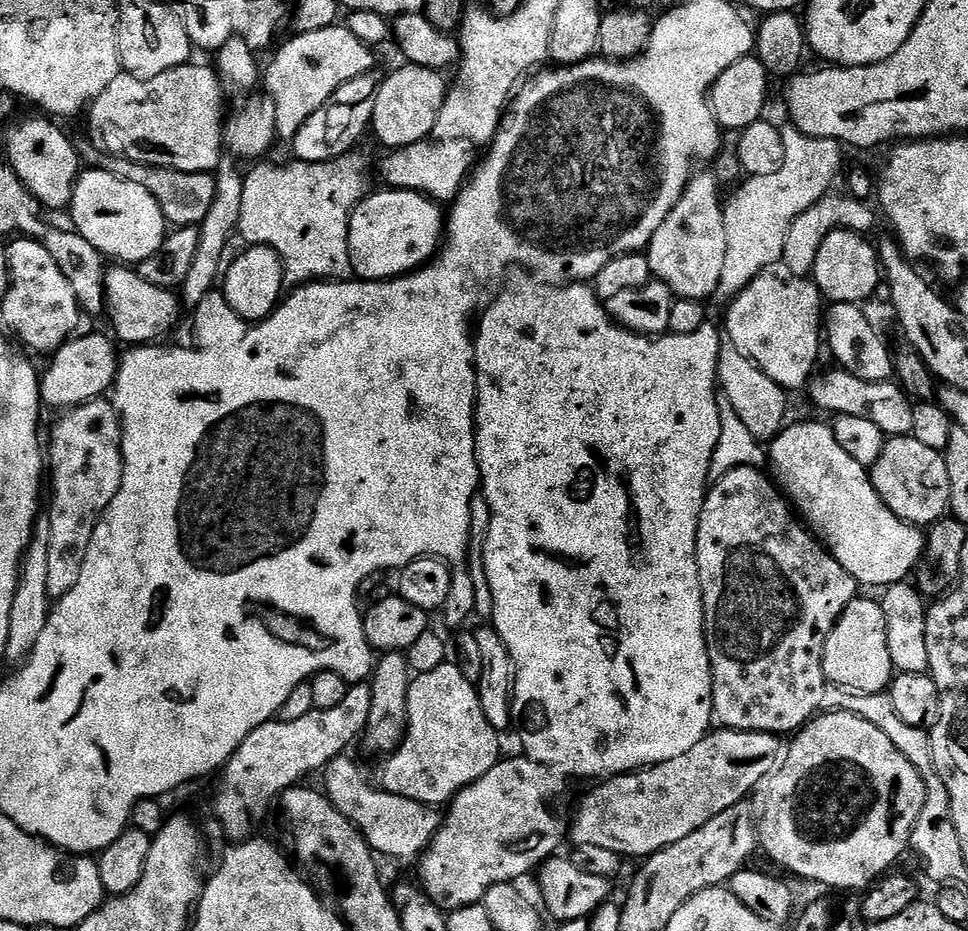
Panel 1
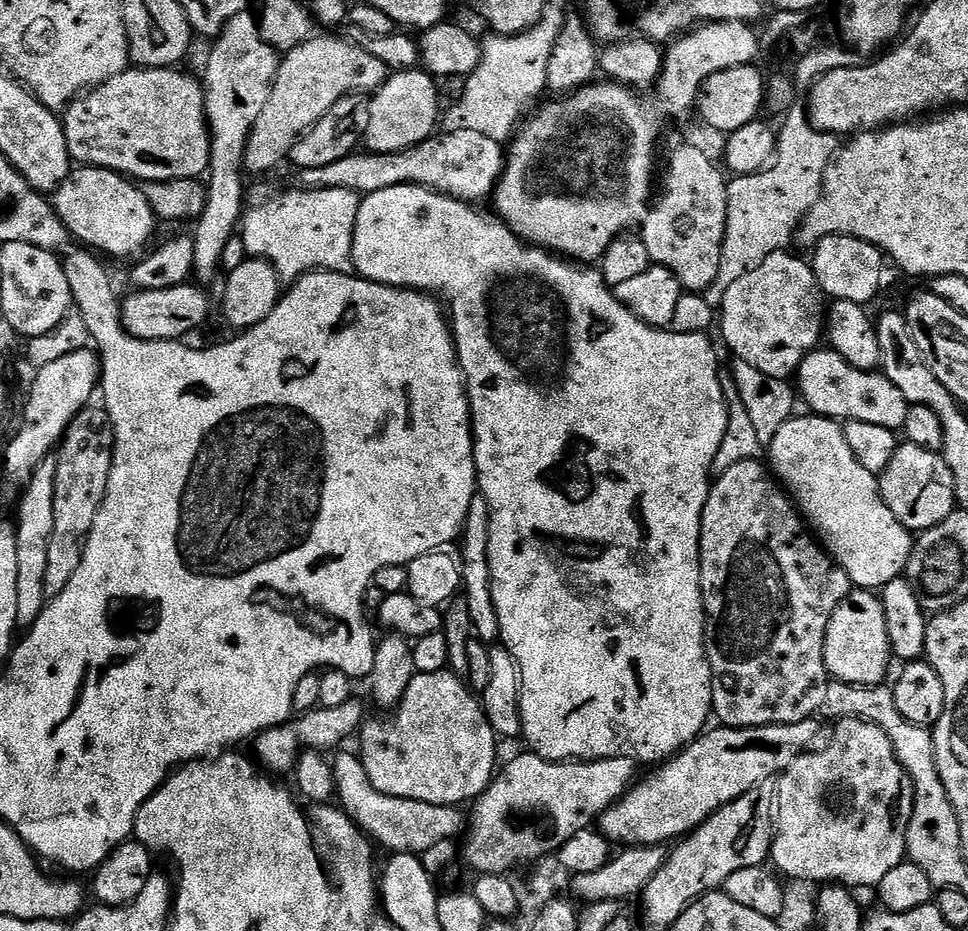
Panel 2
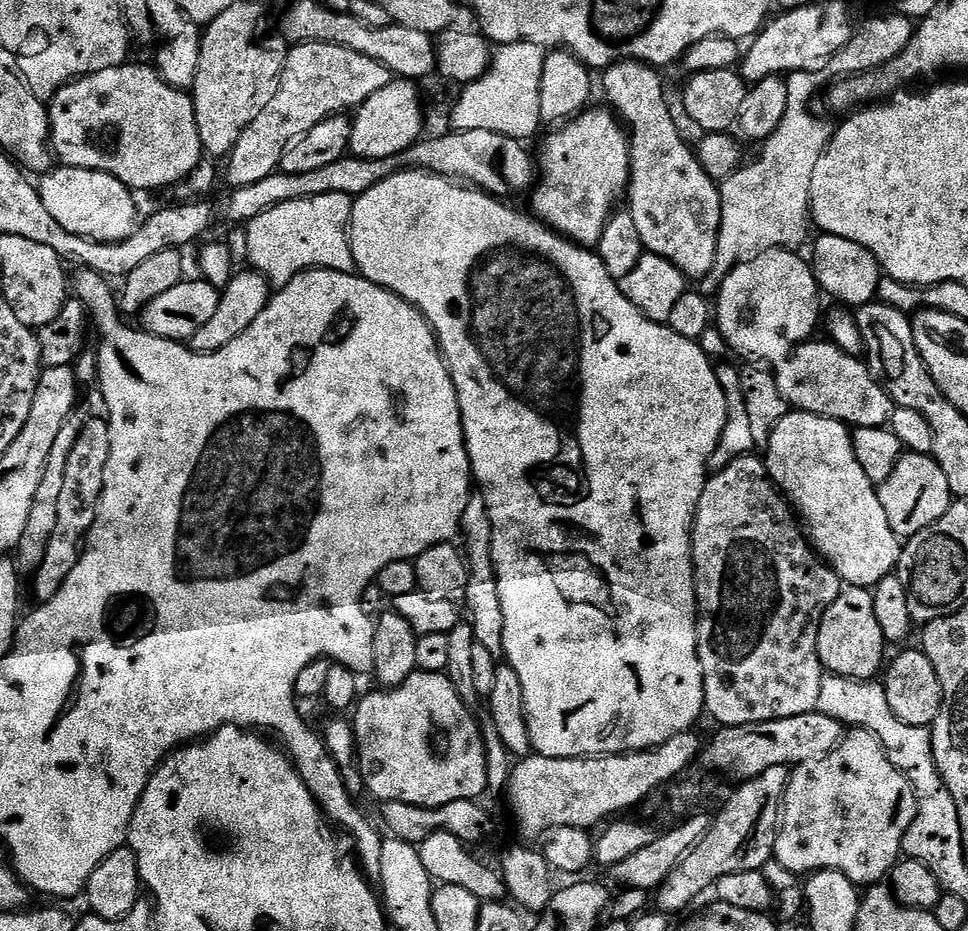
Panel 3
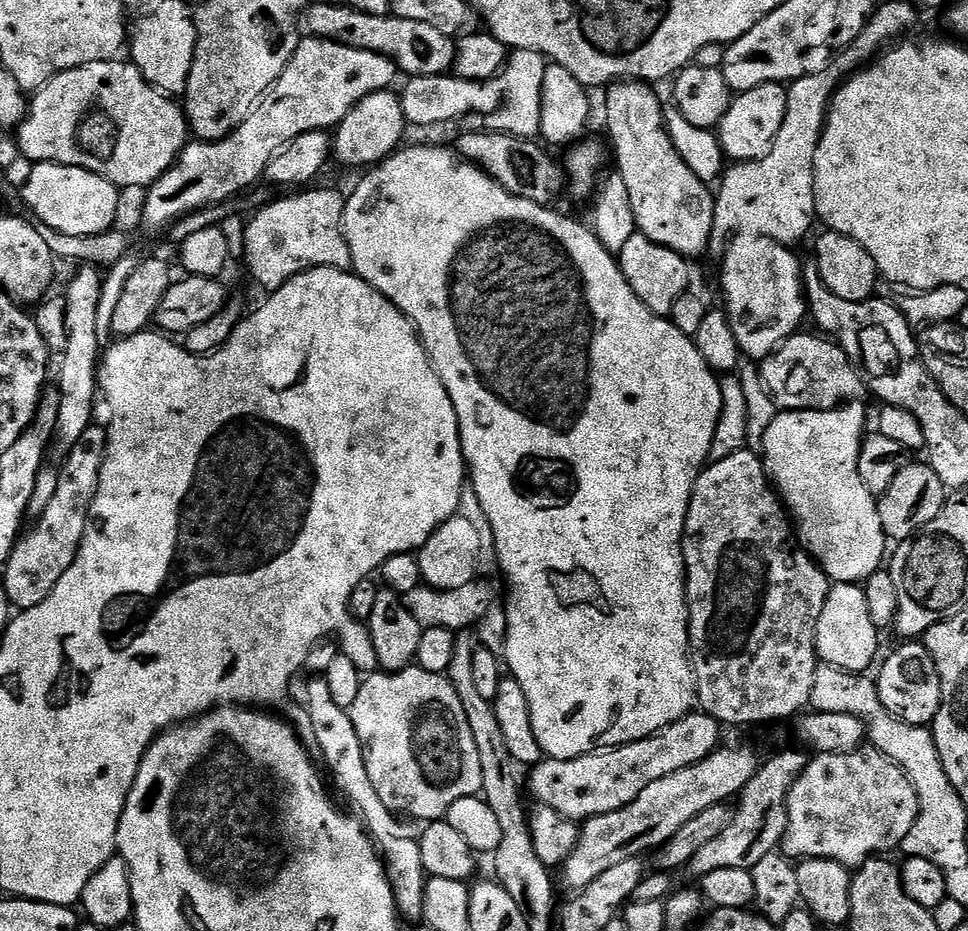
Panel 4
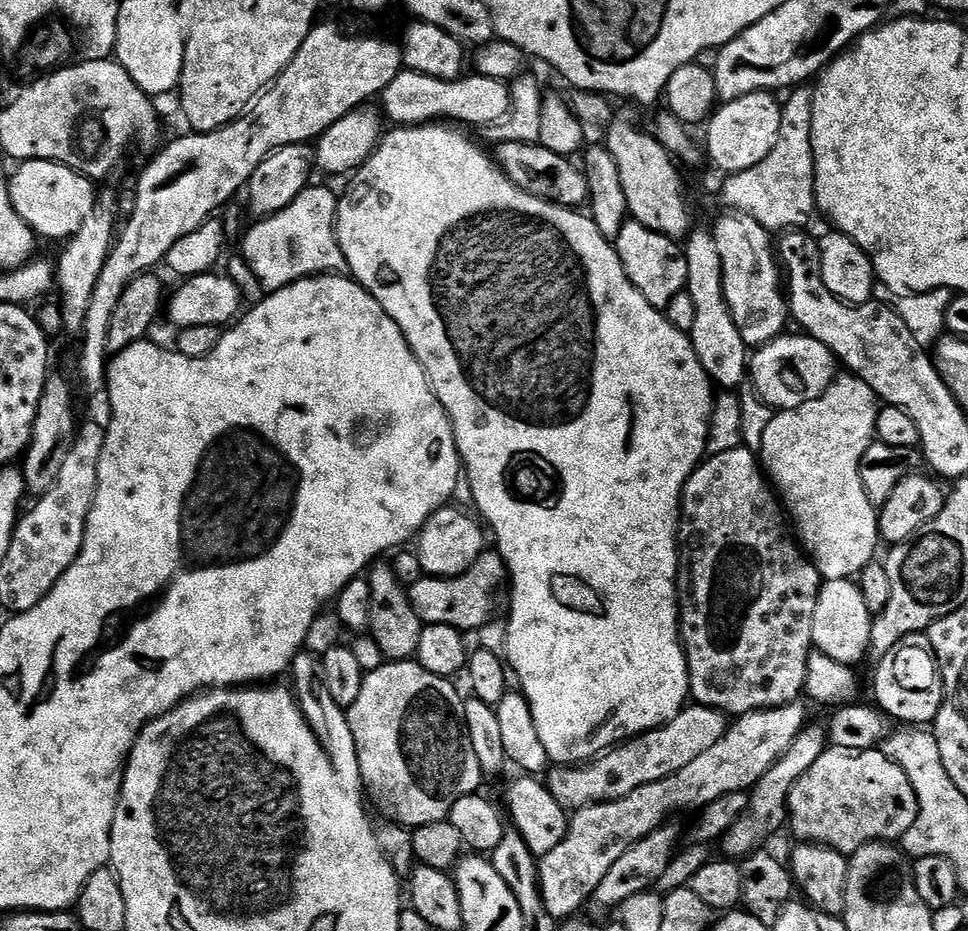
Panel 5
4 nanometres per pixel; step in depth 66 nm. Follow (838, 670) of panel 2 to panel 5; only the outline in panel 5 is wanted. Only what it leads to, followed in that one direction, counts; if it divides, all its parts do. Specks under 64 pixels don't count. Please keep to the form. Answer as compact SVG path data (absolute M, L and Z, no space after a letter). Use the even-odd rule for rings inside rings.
M824 580L820 585L818 606L814 606L813 645L834 662L853 666L869 655L872 646L872 621L874 614L866 610L866 598L862 598L859 583L852 580Z

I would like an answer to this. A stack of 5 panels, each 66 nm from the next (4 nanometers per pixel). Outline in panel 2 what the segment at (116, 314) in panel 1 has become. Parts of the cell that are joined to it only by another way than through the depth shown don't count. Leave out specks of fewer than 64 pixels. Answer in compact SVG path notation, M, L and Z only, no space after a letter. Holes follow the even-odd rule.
M185 282L167 288L166 290L129 291L128 297L123 297L120 305L120 321L124 324L124 331L135 340L179 340L183 341L188 333L202 328L204 318L208 314L208 300L200 288L191 288L191 283Z

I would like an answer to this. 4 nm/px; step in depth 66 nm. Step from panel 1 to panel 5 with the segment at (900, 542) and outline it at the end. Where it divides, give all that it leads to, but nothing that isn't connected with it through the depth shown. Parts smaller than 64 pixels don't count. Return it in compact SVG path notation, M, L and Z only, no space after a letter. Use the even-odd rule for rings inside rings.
M840 374L818 398L797 408L777 411L770 426L766 426L766 435L762 437L758 459L794 525L803 551L824 580L859 577L861 570L877 559L876 547L882 544L878 508L870 502L860 477L862 454L866 454L874 442L877 411L878 397L872 393L870 386L856 376Z

